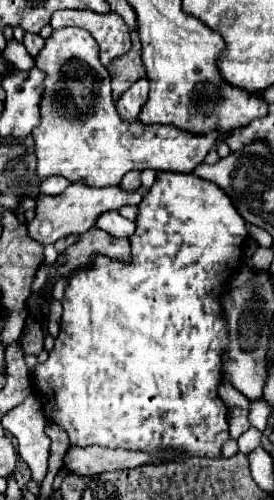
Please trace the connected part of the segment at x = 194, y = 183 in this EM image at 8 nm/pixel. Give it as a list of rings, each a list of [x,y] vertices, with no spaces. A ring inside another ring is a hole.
[[[160,172],[154,186],[146,192],[144,200],[138,204],[138,216],[136,216],[136,232],[130,236],[130,248],[132,248],[132,262],[112,262],[112,258],[100,258],[100,254],[96,254],[96,258],[92,258],[92,266],[86,266],[84,270],[78,270],[76,274],[68,276],[68,286],[62,298],[62,306],[64,306],[64,314],[62,314],[62,322],[60,322],[60,334],[56,338],[56,344],[48,356],[46,362],[36,364],[30,370],[30,380],[32,380],[32,388],[36,398],[42,402],[42,410],[46,414],[46,418],[54,424],[58,424],[62,430],[68,432],[70,436],[70,446],[102,446],[102,448],[124,448],[124,450],[144,450],[146,454],[156,454],[156,450],[176,450],[178,456],[174,460],[184,460],[184,458],[192,458],[192,456],[208,456],[208,458],[220,458],[222,456],[222,444],[230,438],[228,434],[228,406],[220,400],[218,396],[218,384],[222,382],[222,356],[228,348],[228,322],[224,316],[224,308],[222,308],[222,296],[230,290],[230,278],[234,276],[234,272],[240,268],[242,264],[242,250],[248,242],[248,230],[246,230],[246,222],[244,218],[236,212],[236,208],[232,206],[232,200],[224,194],[224,190],[220,190],[214,182],[204,182],[202,178],[196,178],[192,174],[180,174],[180,172]]]

